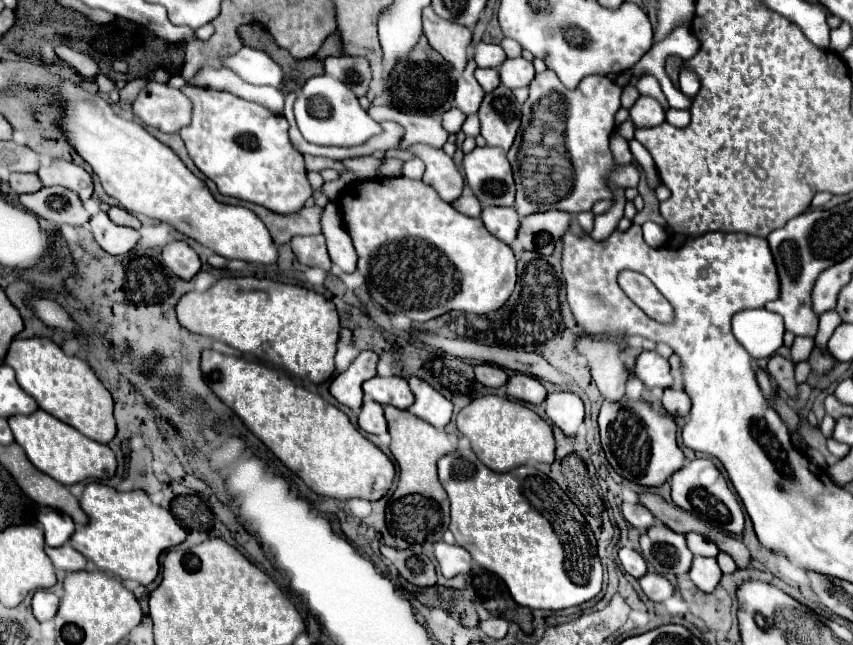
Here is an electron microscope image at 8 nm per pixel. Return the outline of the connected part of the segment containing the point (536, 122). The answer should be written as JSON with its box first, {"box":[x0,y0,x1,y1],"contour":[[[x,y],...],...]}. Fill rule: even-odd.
{"box":[508,70,640,218],"contour":[[[552,70],[536,74],[536,78],[530,82],[530,98],[522,108],[520,132],[508,152],[508,162],[512,164],[516,180],[514,206],[522,218],[554,208],[578,214],[590,210],[598,200],[610,200],[610,186],[618,186],[622,190],[638,186],[640,170],[634,164],[616,164],[610,152],[610,134],[616,128],[614,118],[620,110],[620,94],[622,88],[606,76],[588,76],[576,90],[568,90]]]}

